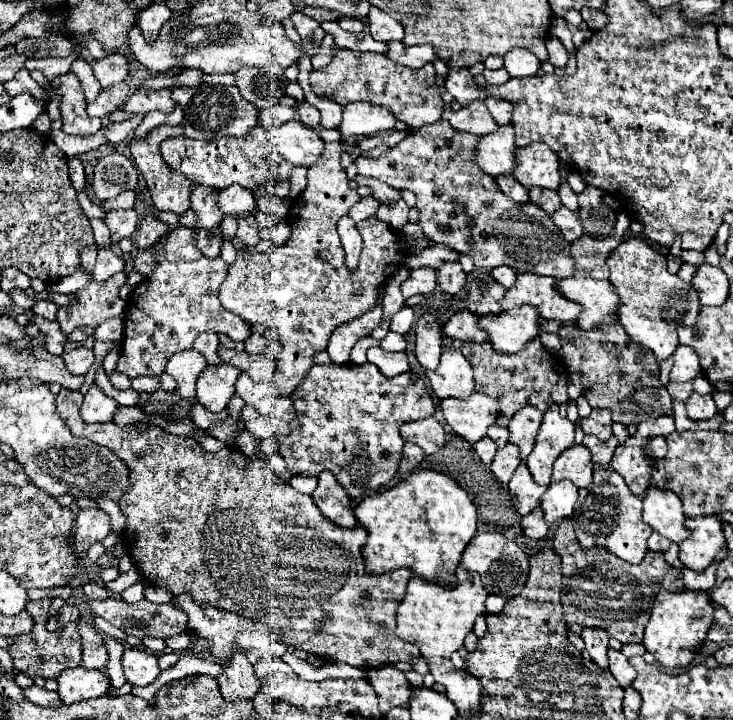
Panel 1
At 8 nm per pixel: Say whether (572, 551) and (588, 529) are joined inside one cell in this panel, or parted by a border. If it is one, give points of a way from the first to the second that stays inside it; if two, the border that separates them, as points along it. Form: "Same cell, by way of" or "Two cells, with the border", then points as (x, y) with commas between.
Two cells, with the border (571, 519), (578, 542), (582, 545), (582, 548), (588, 549), (594, 546), (605, 546), (612, 554), (633, 565), (640, 564), (646, 552), (649, 551)

